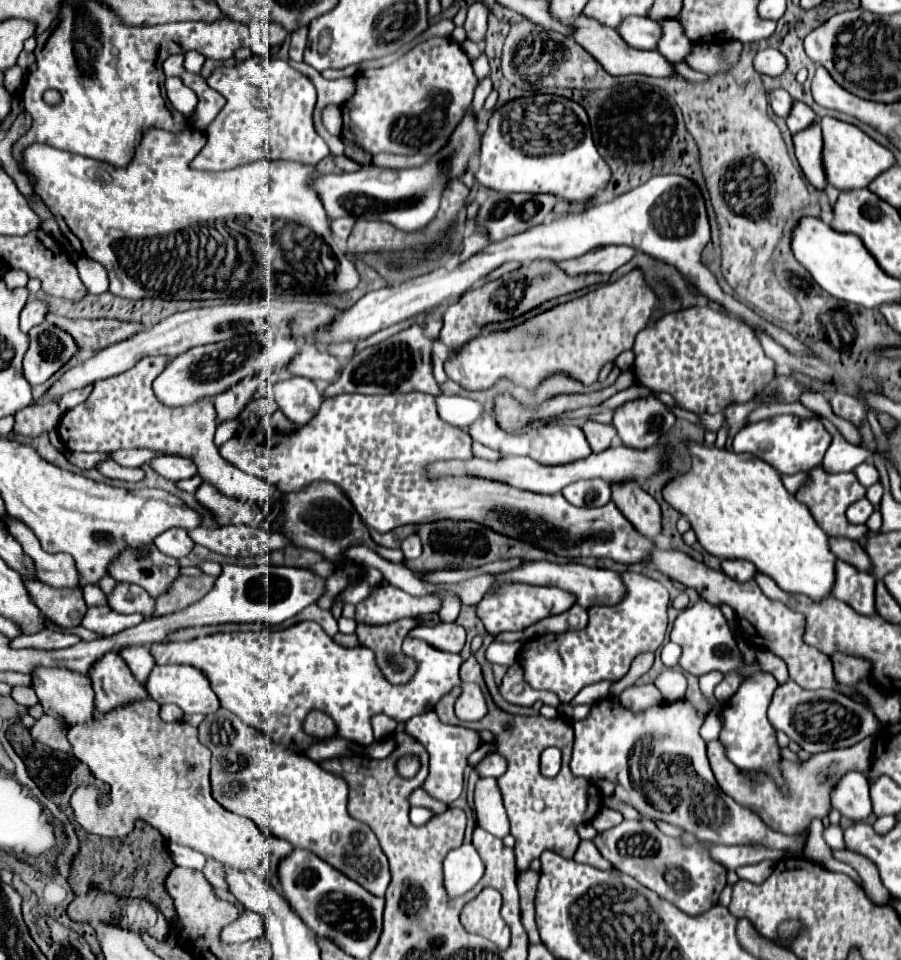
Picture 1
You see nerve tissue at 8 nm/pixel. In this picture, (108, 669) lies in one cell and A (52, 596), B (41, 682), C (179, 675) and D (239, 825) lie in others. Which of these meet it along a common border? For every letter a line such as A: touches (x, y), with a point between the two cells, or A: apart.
A: apart
B: touches (93, 692)
C: touches (147, 692)
D: touches (122, 705)

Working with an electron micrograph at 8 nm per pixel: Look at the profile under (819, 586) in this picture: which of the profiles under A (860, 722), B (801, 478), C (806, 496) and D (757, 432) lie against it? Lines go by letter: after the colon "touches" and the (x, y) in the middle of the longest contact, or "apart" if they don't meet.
A: apart
B: touches (785, 487)
C: touches (811, 515)
D: touches (759, 458)

